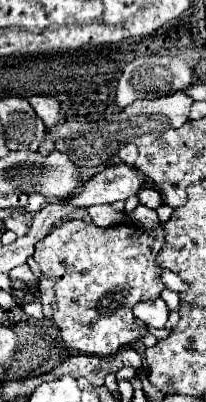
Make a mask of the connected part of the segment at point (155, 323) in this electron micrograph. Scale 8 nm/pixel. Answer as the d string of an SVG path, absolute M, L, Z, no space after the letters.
M162 298L148 300L144 304L136 304L136 308L134 308L134 316L152 328L164 328L168 314L170 314L170 310Z

